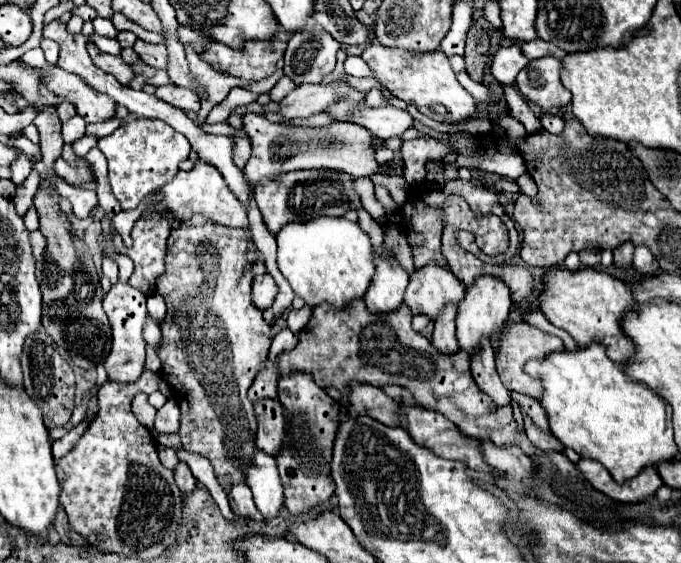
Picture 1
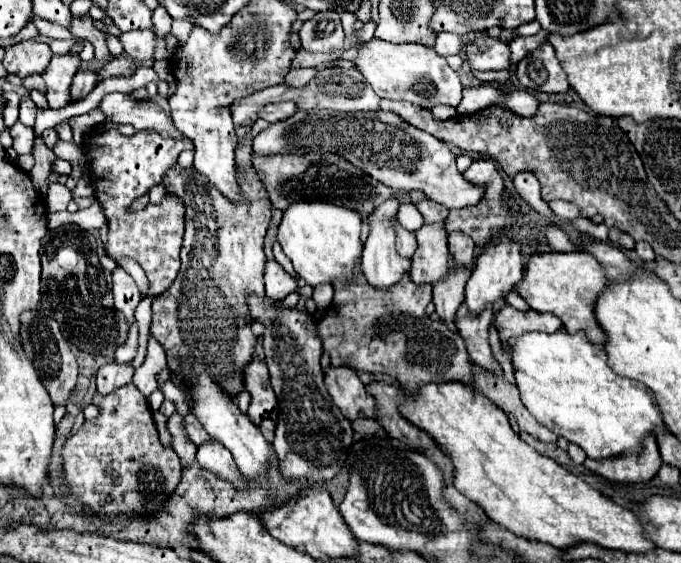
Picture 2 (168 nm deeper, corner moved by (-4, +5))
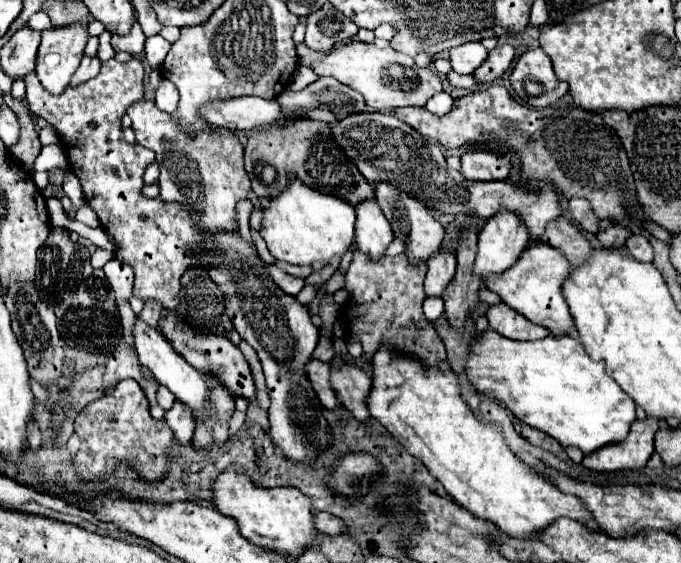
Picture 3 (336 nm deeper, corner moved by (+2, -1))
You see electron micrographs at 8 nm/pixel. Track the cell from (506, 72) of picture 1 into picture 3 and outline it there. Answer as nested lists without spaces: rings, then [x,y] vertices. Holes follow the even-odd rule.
[[[467,43],[449,51],[449,63],[457,73],[473,73],[487,57],[487,49],[481,43]]]

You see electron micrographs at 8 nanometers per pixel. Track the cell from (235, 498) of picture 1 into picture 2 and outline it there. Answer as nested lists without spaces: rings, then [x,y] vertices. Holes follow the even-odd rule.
[[[211,439],[211,443],[203,443],[197,449],[197,461],[201,463],[203,469],[207,469],[207,471],[215,473],[219,479],[231,483],[237,491],[247,489],[247,481],[237,471],[231,453],[225,447],[221,447],[221,443],[217,443],[215,439]]]

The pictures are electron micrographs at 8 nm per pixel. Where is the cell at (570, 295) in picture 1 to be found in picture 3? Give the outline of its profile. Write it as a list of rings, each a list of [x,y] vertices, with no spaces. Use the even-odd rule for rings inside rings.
[[[541,241],[541,243],[527,245],[525,251],[515,261],[515,265],[509,267],[509,271],[487,277],[485,285],[489,291],[497,293],[503,303],[507,303],[523,317],[527,317],[531,323],[547,327],[553,335],[567,335],[573,329],[573,319],[561,295],[561,283],[571,269],[573,267],[563,257],[563,253],[559,253],[555,247]]]

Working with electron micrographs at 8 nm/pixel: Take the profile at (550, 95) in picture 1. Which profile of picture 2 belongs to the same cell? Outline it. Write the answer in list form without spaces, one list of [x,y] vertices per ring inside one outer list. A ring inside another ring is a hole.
[[[543,43],[517,63],[517,79],[529,91],[565,93],[569,89],[567,73],[561,69],[555,49],[549,43]]]

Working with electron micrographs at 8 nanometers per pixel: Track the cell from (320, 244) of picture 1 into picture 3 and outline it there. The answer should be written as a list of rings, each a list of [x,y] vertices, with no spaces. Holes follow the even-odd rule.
[[[295,179],[277,197],[269,201],[267,209],[263,209],[259,233],[275,259],[293,265],[313,265],[313,263],[329,263],[333,255],[347,253],[349,245],[353,243],[353,231],[355,231],[355,209],[347,201],[335,195],[319,193],[307,187],[303,181]]]

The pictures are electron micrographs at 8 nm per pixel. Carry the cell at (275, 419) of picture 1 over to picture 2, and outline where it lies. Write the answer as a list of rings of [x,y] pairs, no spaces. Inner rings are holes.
[[[253,359],[253,363],[249,363],[249,371],[245,371],[245,389],[251,393],[247,417],[257,429],[273,433],[279,411],[277,411],[277,397],[269,383],[267,365],[263,361]]]

